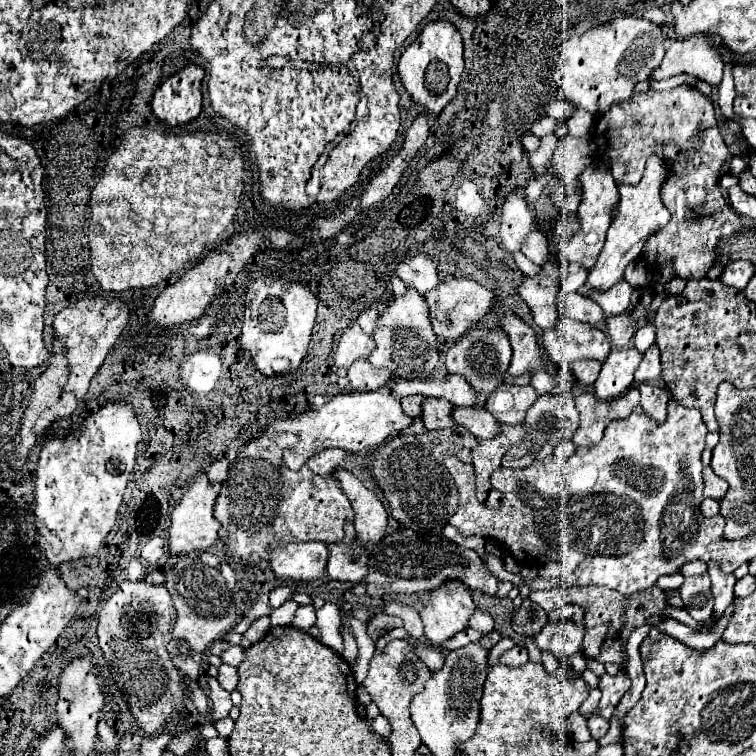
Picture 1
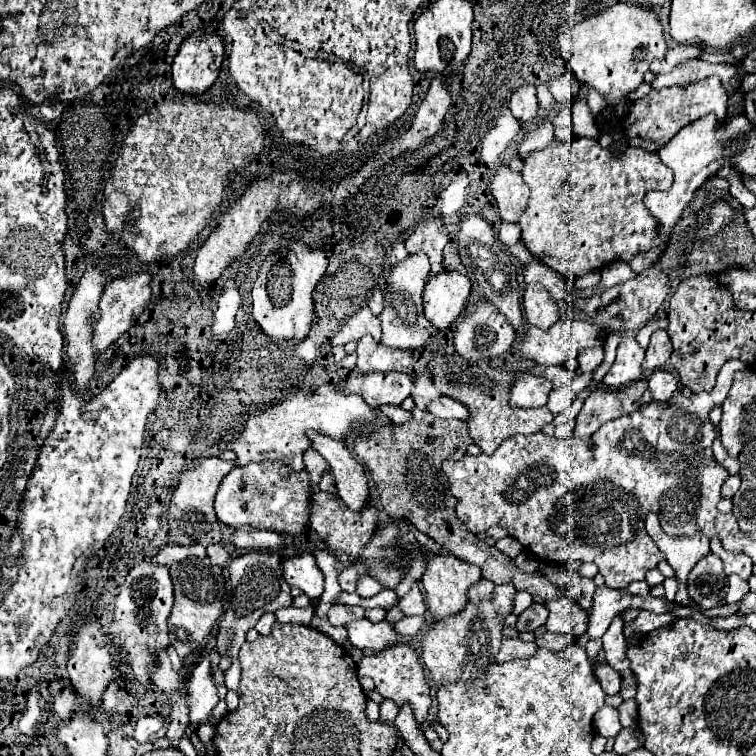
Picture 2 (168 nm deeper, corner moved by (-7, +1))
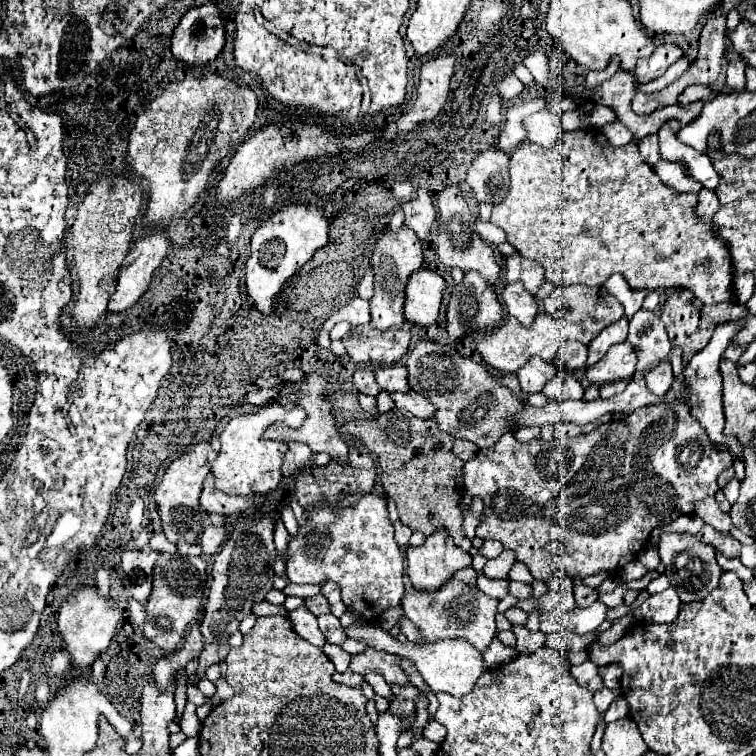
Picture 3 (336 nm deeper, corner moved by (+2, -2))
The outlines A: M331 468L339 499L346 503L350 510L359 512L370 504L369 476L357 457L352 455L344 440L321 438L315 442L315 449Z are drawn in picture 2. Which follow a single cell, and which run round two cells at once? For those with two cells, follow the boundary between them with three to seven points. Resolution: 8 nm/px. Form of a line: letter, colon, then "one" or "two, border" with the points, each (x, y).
A: one

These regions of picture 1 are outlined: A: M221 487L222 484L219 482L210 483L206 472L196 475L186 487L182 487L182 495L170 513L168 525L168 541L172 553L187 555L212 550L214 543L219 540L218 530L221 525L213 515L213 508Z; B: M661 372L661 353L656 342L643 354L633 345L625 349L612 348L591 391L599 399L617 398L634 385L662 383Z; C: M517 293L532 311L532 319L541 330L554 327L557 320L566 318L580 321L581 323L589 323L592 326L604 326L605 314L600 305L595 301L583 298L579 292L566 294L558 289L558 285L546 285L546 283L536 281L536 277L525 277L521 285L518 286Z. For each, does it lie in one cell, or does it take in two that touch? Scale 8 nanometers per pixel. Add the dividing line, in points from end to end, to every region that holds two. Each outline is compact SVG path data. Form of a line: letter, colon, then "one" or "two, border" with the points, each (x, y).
A: one
B: two, border (642, 354), (633, 374), (632, 382), (634, 384)
C: two, border (558, 289), (556, 291), (556, 315), (558, 319)

